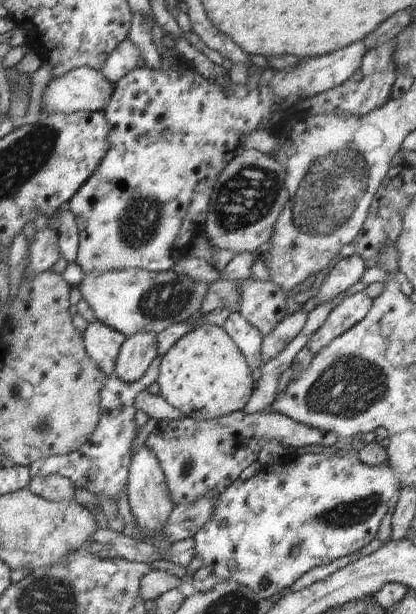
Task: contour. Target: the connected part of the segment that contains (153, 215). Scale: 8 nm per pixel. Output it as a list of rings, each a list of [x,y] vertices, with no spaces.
[[[355,42],[334,52],[315,57],[300,59],[296,66],[290,70],[275,70],[274,68],[262,68],[253,64],[248,69],[248,80],[246,84],[236,84],[231,81],[230,86],[221,87],[214,81],[209,81],[202,77],[192,65],[186,62],[176,62],[167,54],[161,55],[161,65],[159,69],[152,70],[147,67],[137,68],[124,75],[115,83],[115,89],[111,96],[108,106],[104,109],[105,117],[110,125],[110,132],[107,136],[109,144],[106,156],[103,157],[95,173],[81,186],[81,189],[67,202],[67,209],[73,212],[78,227],[78,256],[77,265],[81,267],[85,274],[94,274],[100,276],[111,270],[128,270],[131,268],[141,268],[150,272],[162,272],[171,270],[171,267],[179,260],[187,256],[190,251],[190,243],[193,236],[203,233],[204,223],[210,208],[211,194],[213,186],[220,175],[224,172],[227,164],[235,159],[244,149],[242,146],[242,137],[248,136],[251,132],[257,130],[270,129],[271,119],[280,110],[295,110],[295,105],[305,98],[329,91],[337,86],[344,87],[349,83],[349,77],[361,67],[363,56],[367,53],[366,47],[361,42]]]

